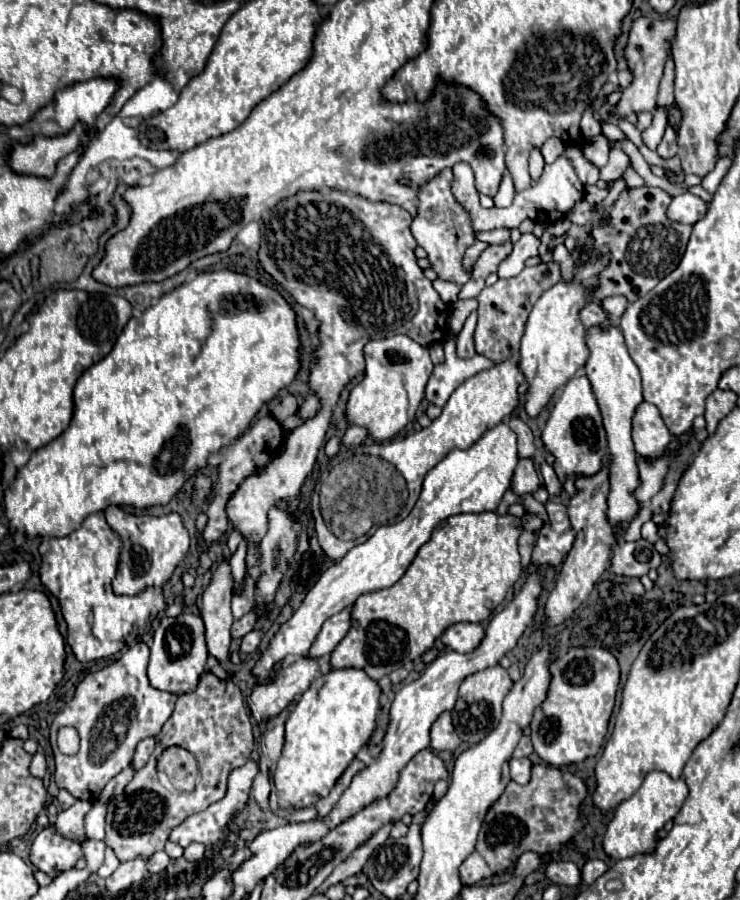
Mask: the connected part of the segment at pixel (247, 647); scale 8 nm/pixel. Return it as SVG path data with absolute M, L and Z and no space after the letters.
M251 630L251 632L241 640L241 652L243 652L243 654L255 652L255 650L259 648L259 642L261 642L261 634L255 632L255 630Z

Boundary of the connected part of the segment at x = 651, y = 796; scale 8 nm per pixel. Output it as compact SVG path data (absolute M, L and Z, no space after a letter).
M659 770L649 772L645 776L641 788L631 798L623 800L617 806L613 820L609 822L607 832L605 832L605 840L603 840L605 852L615 860L653 852L655 844L657 844L657 830L661 830L665 826L665 822L673 820L673 816L683 806L685 798L687 798L687 784L683 778L673 780L667 772L659 772Z

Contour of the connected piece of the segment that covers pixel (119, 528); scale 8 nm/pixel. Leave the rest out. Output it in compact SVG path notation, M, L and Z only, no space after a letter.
M109 506L105 510L105 518L107 518L107 524L123 540L119 570L117 570L117 576L111 582L115 594L135 596L149 586L155 586L155 588L163 586L171 578L175 566L185 558L185 554L189 550L191 538L189 538L189 532L183 526L179 514L167 514L167 516L161 516L161 518L133 516L133 514L123 512L119 506Z

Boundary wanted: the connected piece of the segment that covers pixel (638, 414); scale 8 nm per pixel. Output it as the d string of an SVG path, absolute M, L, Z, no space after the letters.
M641 402L633 416L633 430L631 430L635 450L645 458L657 458L663 454L665 446L671 442L671 432L667 430L659 410L649 404Z

